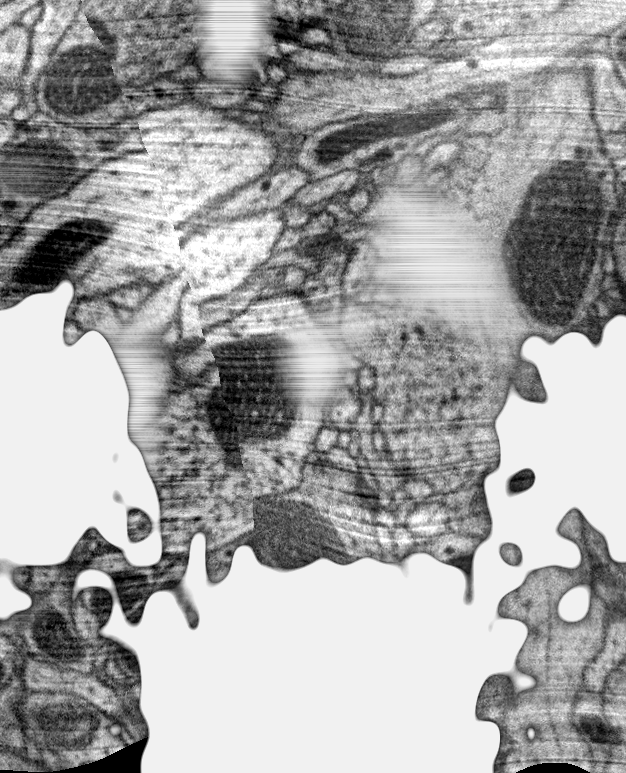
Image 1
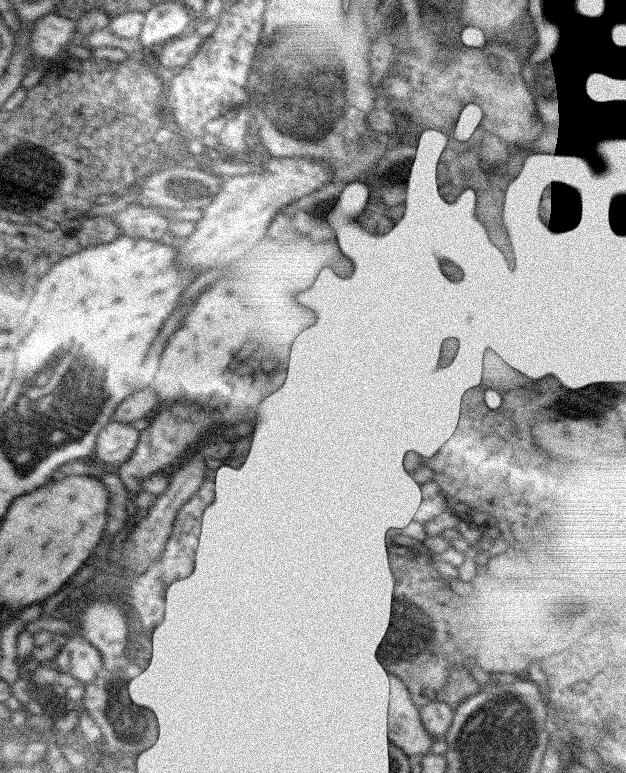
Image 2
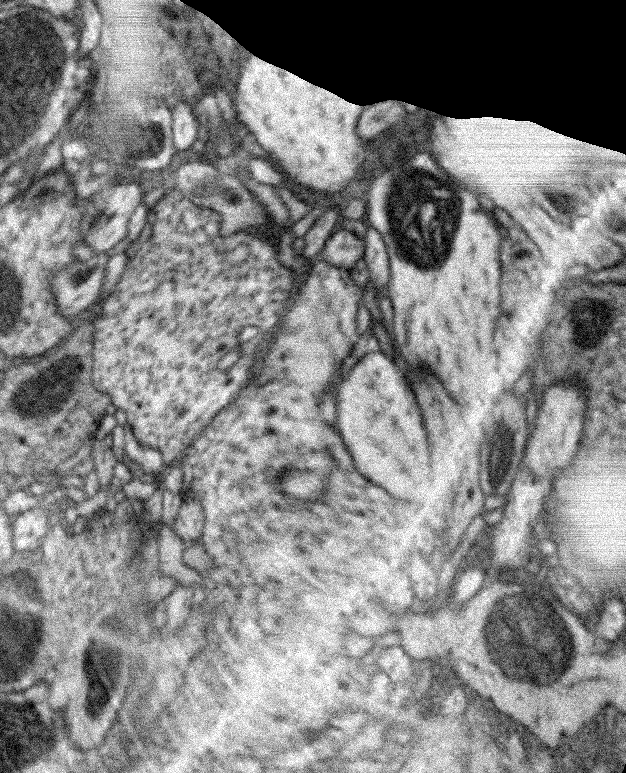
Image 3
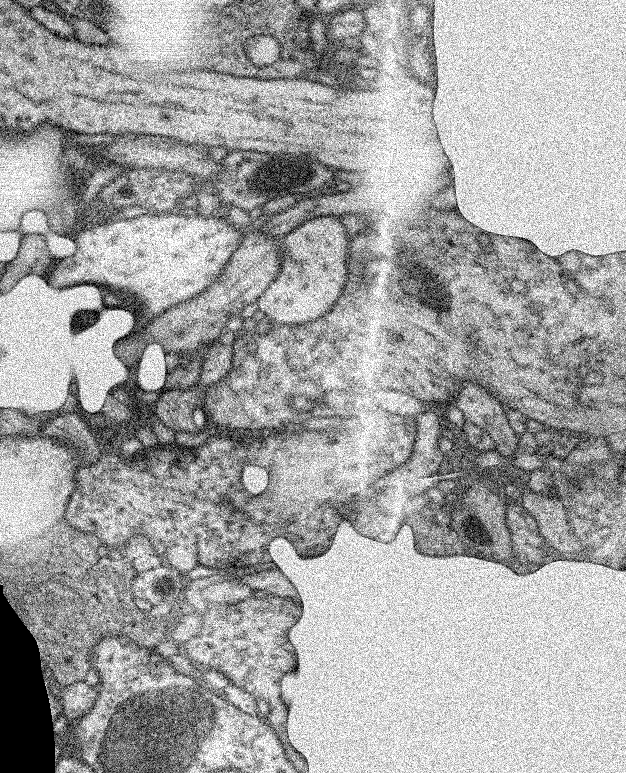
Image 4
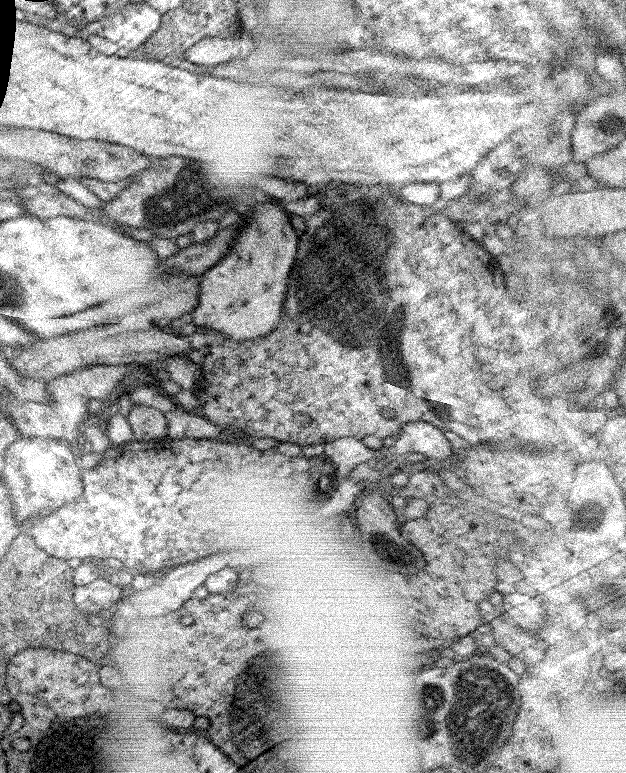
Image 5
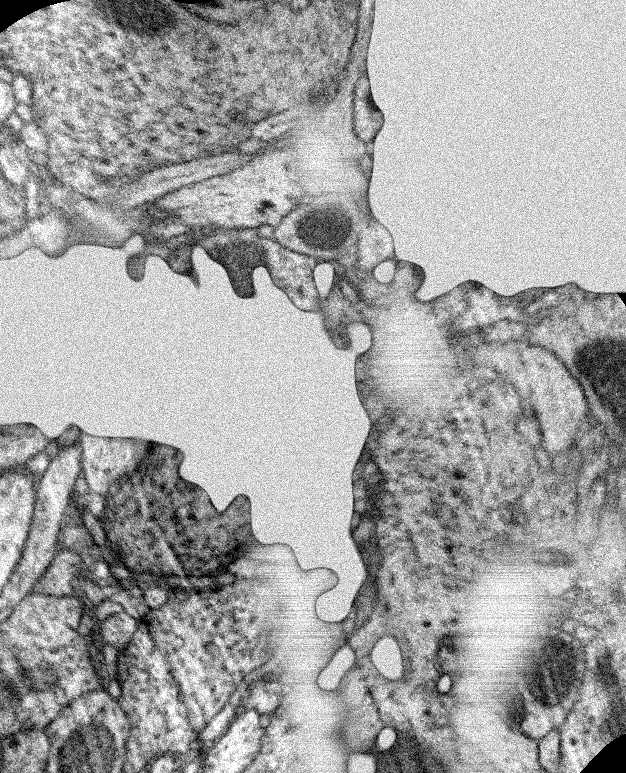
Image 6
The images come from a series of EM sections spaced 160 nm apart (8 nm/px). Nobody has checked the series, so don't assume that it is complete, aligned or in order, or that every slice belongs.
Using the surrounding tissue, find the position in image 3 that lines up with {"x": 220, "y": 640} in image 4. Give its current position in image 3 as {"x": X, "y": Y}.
{"x": 69, "y": 196}

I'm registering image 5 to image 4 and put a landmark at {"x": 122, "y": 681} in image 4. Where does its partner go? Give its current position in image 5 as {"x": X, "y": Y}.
{"x": 52, "y": 710}

